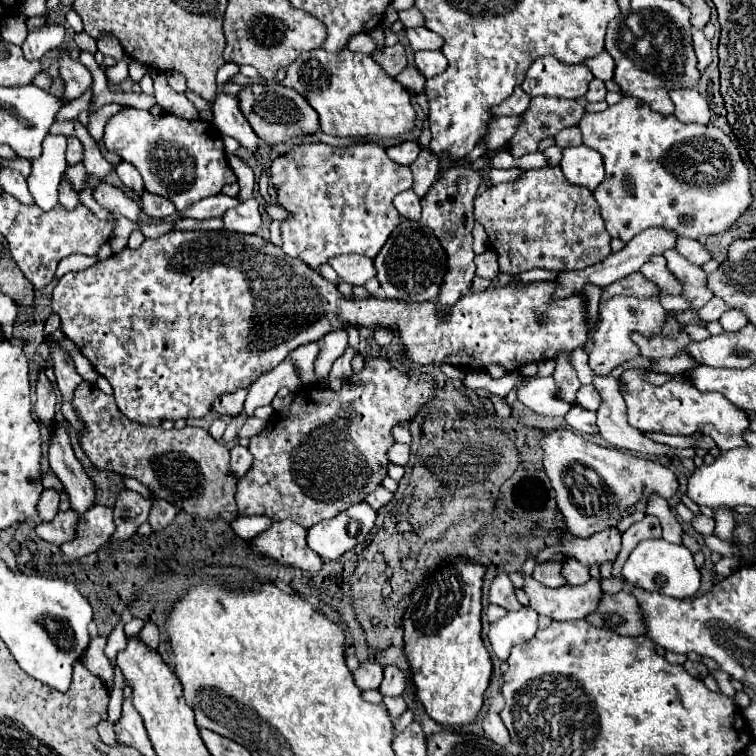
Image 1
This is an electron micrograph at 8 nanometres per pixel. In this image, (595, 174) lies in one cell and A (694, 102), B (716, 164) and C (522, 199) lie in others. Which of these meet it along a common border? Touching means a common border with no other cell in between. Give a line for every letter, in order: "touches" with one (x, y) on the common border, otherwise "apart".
A: apart
B: touches (602, 161)
C: touches (572, 183)

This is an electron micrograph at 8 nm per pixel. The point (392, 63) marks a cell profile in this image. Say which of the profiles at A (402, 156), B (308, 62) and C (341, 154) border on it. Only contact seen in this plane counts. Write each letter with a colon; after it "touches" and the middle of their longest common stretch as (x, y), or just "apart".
A: apart
B: touches (382, 67)
C: apart

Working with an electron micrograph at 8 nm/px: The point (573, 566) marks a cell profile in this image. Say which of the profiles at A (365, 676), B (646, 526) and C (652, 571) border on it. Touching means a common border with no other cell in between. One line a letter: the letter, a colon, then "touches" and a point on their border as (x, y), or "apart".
A: apart
B: apart
C: apart

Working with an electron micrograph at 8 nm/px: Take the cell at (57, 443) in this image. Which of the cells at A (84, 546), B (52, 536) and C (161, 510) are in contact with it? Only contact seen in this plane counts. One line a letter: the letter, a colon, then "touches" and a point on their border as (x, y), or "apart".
A: touches (87, 509)
B: touches (74, 510)
C: apart

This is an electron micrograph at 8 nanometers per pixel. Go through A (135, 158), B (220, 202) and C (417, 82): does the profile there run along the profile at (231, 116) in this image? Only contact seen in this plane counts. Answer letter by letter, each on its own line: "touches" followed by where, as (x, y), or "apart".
A: touches (216, 129)
B: apart
C: apart

